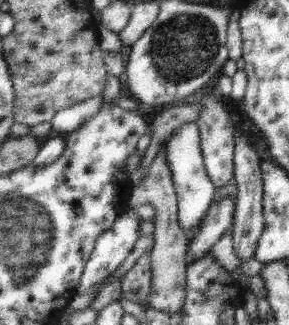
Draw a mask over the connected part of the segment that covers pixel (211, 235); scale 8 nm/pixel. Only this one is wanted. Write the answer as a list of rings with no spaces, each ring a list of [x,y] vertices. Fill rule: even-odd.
[[[225,196],[217,199],[208,209],[208,213],[200,224],[200,229],[195,235],[190,235],[188,244],[189,263],[209,253],[209,248],[215,245],[221,235],[229,230],[234,218],[236,199]]]

